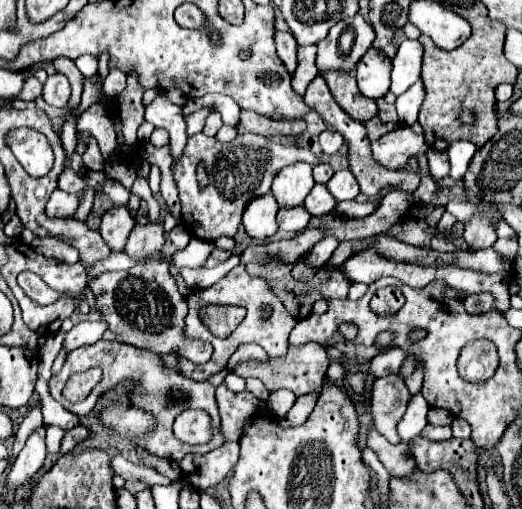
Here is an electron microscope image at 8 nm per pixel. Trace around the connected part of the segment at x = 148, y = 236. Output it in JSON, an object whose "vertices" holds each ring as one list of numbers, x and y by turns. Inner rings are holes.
{"vertices":[[168,212,161,225,159,224,136,224,136,228,132,230,128,242,126,242,126,254,136,258,136,260,144,260,150,254,162,252,164,246,164,233,171,231,178,225,178,220]]}

